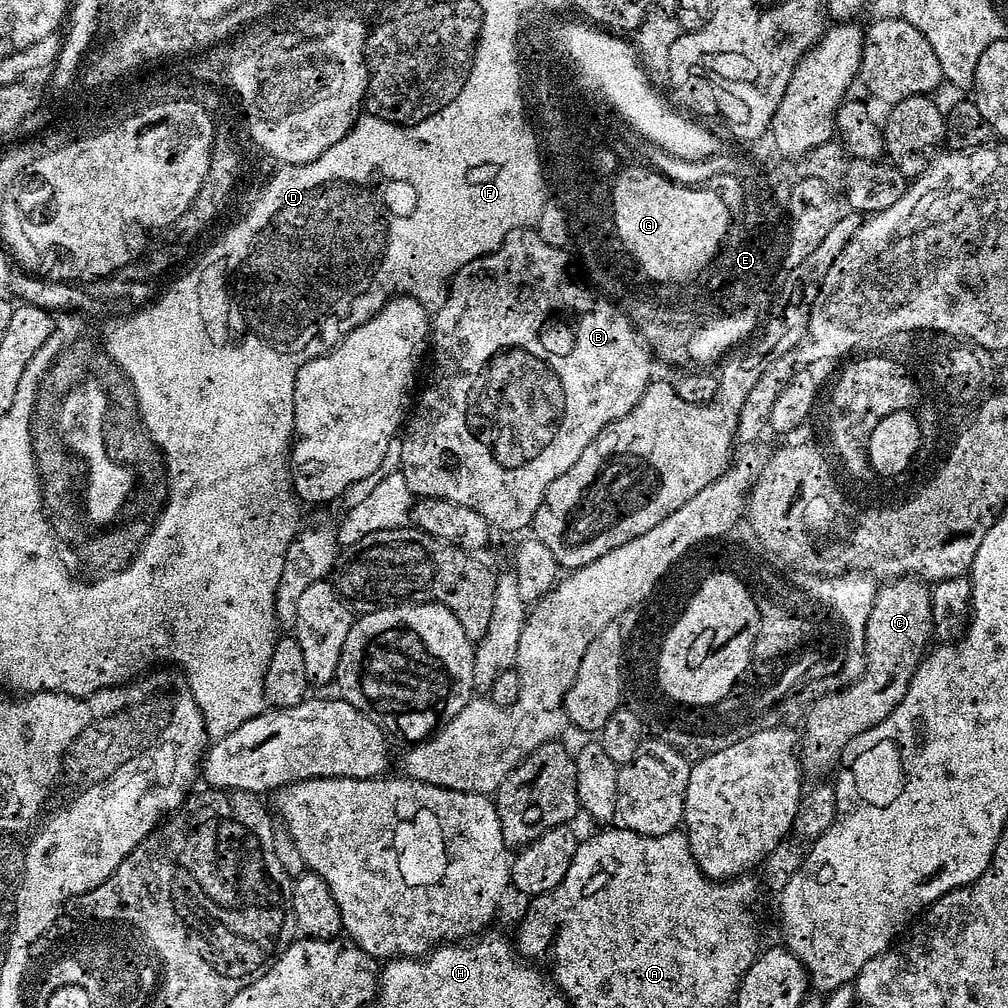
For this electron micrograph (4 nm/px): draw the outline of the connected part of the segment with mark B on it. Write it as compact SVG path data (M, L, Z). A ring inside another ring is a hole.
M517 226L515 228L507 229L507 231L501 235L495 247L477 256L475 260L469 261L468 264L462 265L462 267L457 269L455 275L451 277L450 283L447 285L447 287L449 286L448 293L445 294L444 301L440 304L440 309L434 314L431 313L430 316L430 352L432 348L432 369L428 372L428 385L421 390L420 397L418 397L419 392L415 397L413 414L415 408L416 412L414 416L409 415L407 417L406 423L402 428L402 435L398 440L398 448L400 444L401 464L399 467L402 469L406 482L411 486L415 485L414 492L417 497L423 498L426 496L433 496L434 498L442 498L443 500L449 500L450 502L458 502L462 506L466 506L470 510L482 514L482 518L486 518L486 522L493 529L501 528L504 532L516 532L519 528L527 529L529 525L531 525L534 514L540 505L540 499L543 498L544 491L548 488L550 482L552 482L554 478L560 476L561 473L563 473L565 469L578 458L578 454L582 452L584 447L586 447L607 424L626 415L626 413L636 405L636 401L640 399L640 396L645 389L648 388L650 383L650 377L648 377L649 353L646 351L645 345L642 343L641 337L638 335L638 332L636 328L633 327L631 321L620 312L620 309L618 309L615 304L597 295L587 283L582 282L582 284L579 284L579 282L568 273L568 260L559 252L557 245L555 243L547 244L544 239L541 238L539 231L532 229L531 232L528 228L531 227Z

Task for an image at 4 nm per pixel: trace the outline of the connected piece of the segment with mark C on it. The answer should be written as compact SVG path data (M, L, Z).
M902 576L881 583L876 590L869 617L865 622L864 673L854 681L837 687L837 692L817 695L815 708L802 720L804 733L798 736L798 759L800 771L805 777L824 778L837 767L842 750L854 737L885 720L900 704L904 688L888 688L904 659L919 644L928 640L928 631L933 631L932 594L929 585L919 578Z

